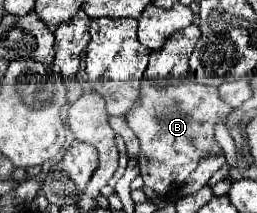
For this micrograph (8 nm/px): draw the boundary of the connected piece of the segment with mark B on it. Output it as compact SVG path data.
M190 24L182 34L174 34L162 50L150 52L150 64L144 74L140 98L124 116L126 124L140 140L138 168L144 178L144 186L152 188L160 196L178 192L202 158L222 154L222 148L214 138L214 126L224 124L232 112L232 108L218 98L218 88L184 82L188 76L188 58L194 52L198 34L198 26Z

